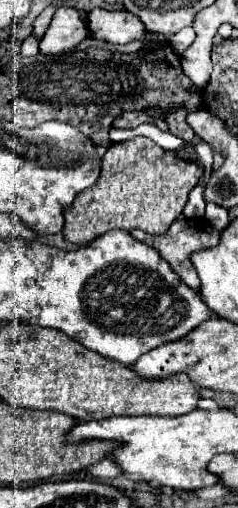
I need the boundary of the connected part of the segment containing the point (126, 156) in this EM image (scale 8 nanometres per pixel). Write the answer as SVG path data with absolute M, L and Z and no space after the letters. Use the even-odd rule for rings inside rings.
M145 137L115 143L101 159L101 175L95 187L79 193L63 211L63 239L75 245L85 245L111 229L141 229L159 235L183 213L187 195L201 175L201 167L179 159L173 151L165 151Z

